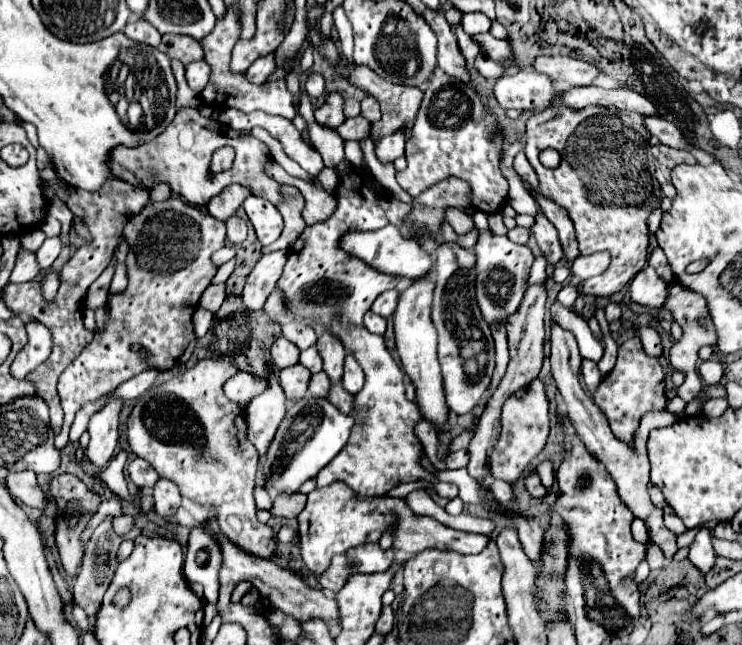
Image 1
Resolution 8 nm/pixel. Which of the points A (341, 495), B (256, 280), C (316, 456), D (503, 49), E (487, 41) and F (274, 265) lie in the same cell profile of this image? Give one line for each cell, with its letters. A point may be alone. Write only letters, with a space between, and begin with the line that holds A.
A
B F
C
D E

